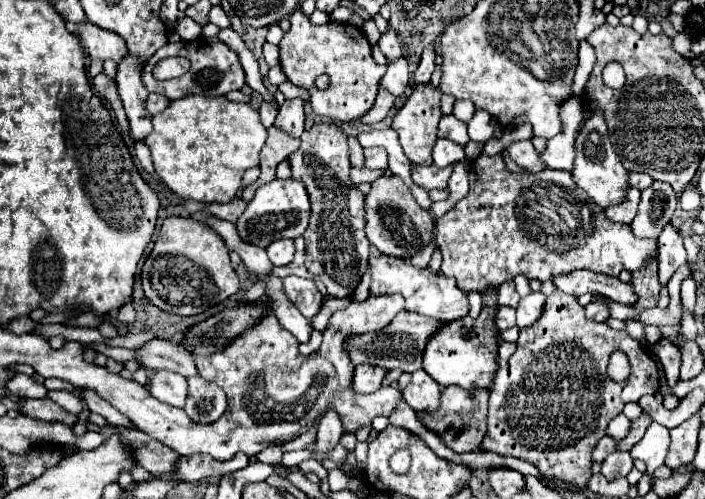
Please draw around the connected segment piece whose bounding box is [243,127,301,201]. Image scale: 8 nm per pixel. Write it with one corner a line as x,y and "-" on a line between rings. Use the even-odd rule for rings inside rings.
269,127
267,129
267,143
265,143
265,147
261,151
261,175
259,175
259,179
253,185
249,185
243,191
243,199
245,201
251,201
251,197
255,195
255,189
259,185
265,185
265,183
273,181
275,179
277,165
283,159
287,159
295,149
299,149
299,145
301,145
299,139
293,139
293,137
285,135
277,127

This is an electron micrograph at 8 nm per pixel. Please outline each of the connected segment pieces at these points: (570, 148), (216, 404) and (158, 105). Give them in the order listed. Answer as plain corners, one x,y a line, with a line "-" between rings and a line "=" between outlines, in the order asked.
571,125
567,129
567,133
561,133
561,135
549,139
545,151
539,153
543,163
549,169
571,171
573,159
575,159
575,137
577,137
577,131
575,131
575,125
=
195,375
189,377
189,395
185,403
185,413
195,423
213,423
217,421
227,407
227,397
223,389
215,387
215,383
205,381
203,377
=
151,93
151,95
147,97
147,103
145,103
145,107
147,107
147,111
149,111
151,115
155,115
157,111
163,111
167,105
169,105
169,99
163,97
163,95
157,95
157,93

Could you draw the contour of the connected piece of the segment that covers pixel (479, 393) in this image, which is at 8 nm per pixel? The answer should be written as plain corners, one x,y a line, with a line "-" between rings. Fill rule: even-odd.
445,387
441,389
441,405
439,411
425,411
425,419
421,425
441,437
441,441
455,453
471,453
477,451
481,439
487,433
487,401
489,389
461,389
461,387

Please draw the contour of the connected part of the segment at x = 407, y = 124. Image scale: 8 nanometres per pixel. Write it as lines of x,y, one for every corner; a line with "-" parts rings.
431,85
427,87
415,87
411,97
405,101
405,105
397,111
395,119
393,119
393,129
399,133
401,145
405,149
407,159
411,161
411,165
431,165
431,149
437,141
437,123
441,119
441,109
439,109
439,101
441,101
441,91
433,89

